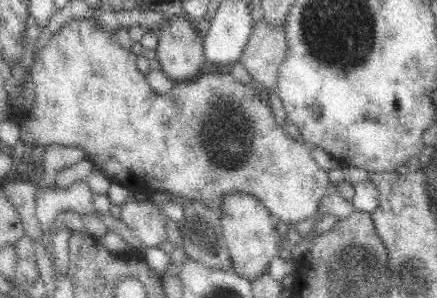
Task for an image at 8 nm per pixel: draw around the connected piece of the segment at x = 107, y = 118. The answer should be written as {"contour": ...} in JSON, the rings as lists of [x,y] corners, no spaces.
{"contour":[[[97,18],[88,19],[69,19],[61,29],[46,43],[46,45],[35,53],[31,67],[31,82],[33,83],[35,95],[34,104],[31,109],[31,116],[21,125],[20,137],[21,141],[30,143],[30,145],[50,146],[76,146],[86,150],[87,159],[90,160],[96,169],[104,172],[114,182],[133,188],[137,191],[151,192],[169,191],[182,195],[190,200],[196,200],[207,205],[210,209],[218,212],[220,205],[223,203],[222,197],[226,193],[244,192],[253,195],[258,201],[268,209],[268,212],[280,222],[286,224],[297,224],[300,221],[305,221],[317,214],[321,199],[326,194],[330,184],[328,173],[322,170],[314,162],[310,154],[311,144],[303,140],[296,141],[290,138],[282,128],[276,123],[274,114],[270,106],[268,106],[267,98],[258,94],[256,90],[240,84],[236,79],[232,78],[231,74],[222,74],[222,72],[207,74],[199,73],[190,81],[184,81],[181,84],[175,84],[167,94],[154,94],[152,88],[146,81],[146,76],[136,67],[135,53],[128,50],[120,44],[120,40],[116,36],[116,29],[106,29],[98,24]]]}

